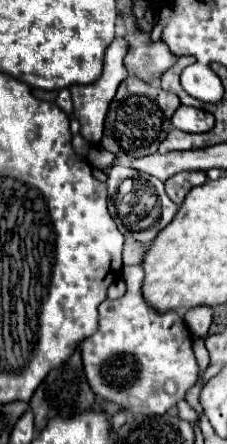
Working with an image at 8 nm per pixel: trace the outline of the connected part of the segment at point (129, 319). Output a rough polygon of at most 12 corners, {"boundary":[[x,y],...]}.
{"boundary":[[124,266],[80,354],[92,392],[164,414],[198,380],[192,336]]}

